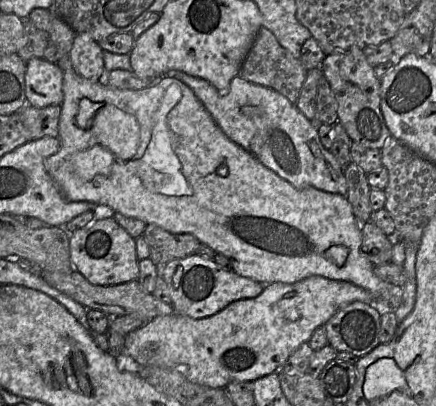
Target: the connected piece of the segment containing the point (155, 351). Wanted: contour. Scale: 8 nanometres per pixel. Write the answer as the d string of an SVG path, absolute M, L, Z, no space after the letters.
M311 276L302 281L285 284L265 284L262 293L251 299L230 303L218 313L201 319L179 313L157 316L125 336L124 354L141 366L174 368L190 381L212 389L224 389L231 382L254 382L276 373L294 351L308 343L313 332L324 324L343 306L351 302L363 302L384 310L395 310L401 304L401 295L390 300L378 300L369 291L347 281Z

